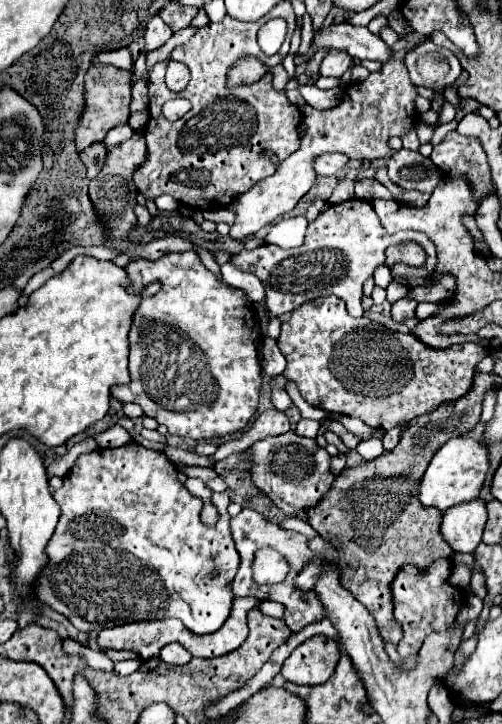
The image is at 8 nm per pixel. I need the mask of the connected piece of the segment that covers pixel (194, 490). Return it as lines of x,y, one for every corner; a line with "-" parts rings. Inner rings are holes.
188,477
184,485
187,486
187,490
189,490
191,494
199,496
201,500
209,500
209,498
211,498
211,490
198,478

